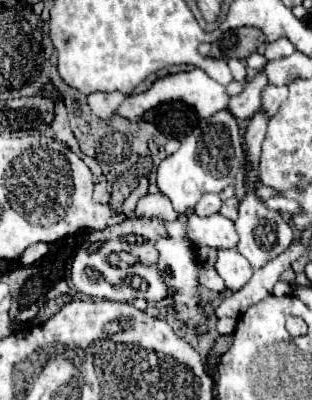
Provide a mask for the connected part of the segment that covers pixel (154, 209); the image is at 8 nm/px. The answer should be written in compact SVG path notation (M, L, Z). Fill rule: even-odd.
M153 194L153 196L143 196L137 206L135 206L135 216L137 218L163 218L163 220L175 220L177 212L171 208L169 200L163 194Z

